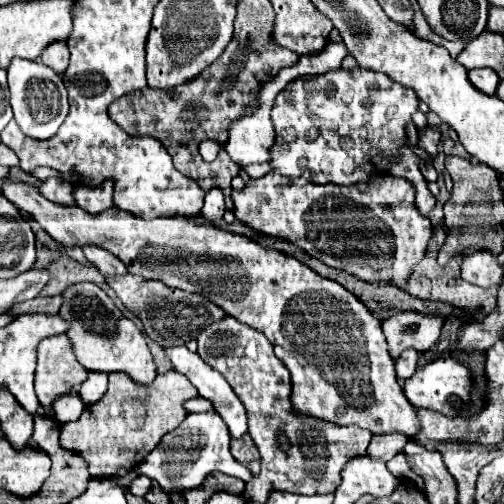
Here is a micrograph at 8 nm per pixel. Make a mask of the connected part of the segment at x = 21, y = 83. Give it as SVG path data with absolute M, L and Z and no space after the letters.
M15 58L11 60L9 72L9 90L11 90L11 106L15 120L23 134L39 140L47 140L57 134L59 126L65 122L69 114L69 102L67 102L67 90L63 86L63 80L57 72L47 68L45 64Z

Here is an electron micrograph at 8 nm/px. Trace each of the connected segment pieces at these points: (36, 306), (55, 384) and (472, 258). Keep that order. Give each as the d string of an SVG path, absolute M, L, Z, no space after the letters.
M37 296L33 300L11 306L7 310L7 314L13 314L13 316L21 316L21 314L57 314L61 302L63 302L61 296L51 296L51 298Z
M65 334L45 338L39 344L35 392L45 414L51 414L51 400L55 400L55 396L77 390L85 378L87 370L75 360Z
M473 250L469 254L463 254L461 278L471 284L489 288L493 284L501 284L503 266L491 250Z

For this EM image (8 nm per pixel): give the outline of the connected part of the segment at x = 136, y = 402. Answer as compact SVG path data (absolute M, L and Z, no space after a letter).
M177 370L159 372L151 384L137 384L127 372L109 374L107 394L87 406L79 420L61 426L61 444L67 450L77 450L89 462L93 478L115 474L117 468L135 468L163 438L175 430L187 416L185 402L197 398L199 392Z

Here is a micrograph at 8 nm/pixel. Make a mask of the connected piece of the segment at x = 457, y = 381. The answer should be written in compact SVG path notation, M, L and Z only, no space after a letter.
M441 356L421 368L415 370L415 374L411 378L405 380L405 386L403 386L403 392L407 396L407 400L413 404L413 406L419 406L419 408L431 408L431 410L437 410L437 412L443 412L443 414L457 414L453 408L451 408L451 400L463 400L465 404L469 402L469 392L471 392L471 374L465 366L461 366L457 360L453 360L451 356Z

